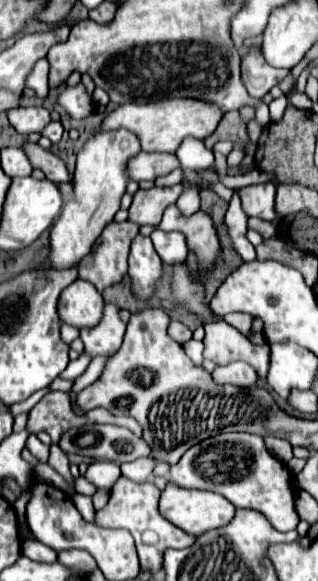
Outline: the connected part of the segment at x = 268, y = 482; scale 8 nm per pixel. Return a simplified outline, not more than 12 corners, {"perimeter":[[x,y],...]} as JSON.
{"perimeter":[[217,434],[169,472],[263,512],[279,532],[299,524],[289,468],[261,436]]}

